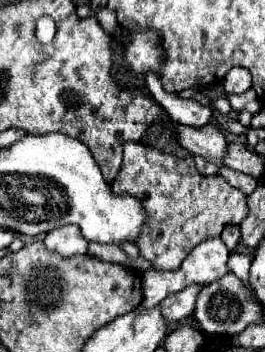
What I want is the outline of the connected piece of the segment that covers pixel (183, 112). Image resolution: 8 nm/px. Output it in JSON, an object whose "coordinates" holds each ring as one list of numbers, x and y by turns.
{"coordinates":[[152,70,146,72,144,80,146,80,146,86,152,92,152,96,166,108,166,112,170,114,170,118,174,122,186,124,186,126,206,126,210,122,210,118,212,118,210,106,204,106,196,100,184,100,176,94,164,92,160,78]]}

